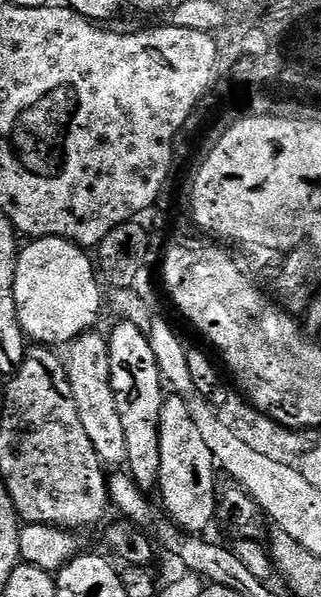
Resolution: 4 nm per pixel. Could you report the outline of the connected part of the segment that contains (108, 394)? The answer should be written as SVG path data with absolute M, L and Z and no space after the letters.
M91 329L73 339L65 351L64 362L68 373L68 385L72 385L72 401L76 401L76 413L88 419L90 415L91 419L84 422L84 433L88 433L88 441L92 441L92 449L96 449L99 459L107 468L121 468L125 464L128 453L128 445L124 441L124 425L117 418L110 423L102 423L106 415L116 416L116 397L112 397L109 338L103 332L101 335L98 329Z

